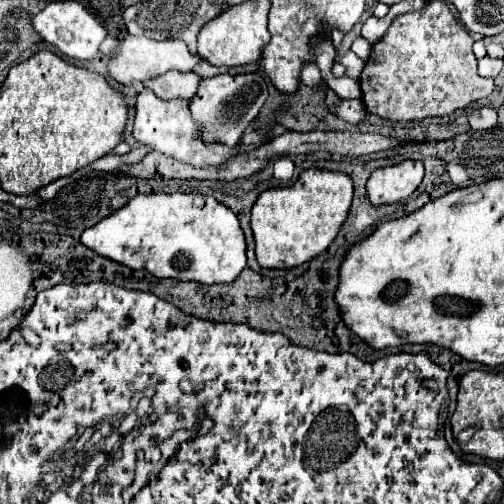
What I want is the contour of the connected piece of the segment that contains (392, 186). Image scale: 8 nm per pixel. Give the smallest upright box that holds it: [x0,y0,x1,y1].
[367,160,423,204]

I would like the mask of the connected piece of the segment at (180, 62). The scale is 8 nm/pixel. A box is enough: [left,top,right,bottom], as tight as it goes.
[107,34,203,84]

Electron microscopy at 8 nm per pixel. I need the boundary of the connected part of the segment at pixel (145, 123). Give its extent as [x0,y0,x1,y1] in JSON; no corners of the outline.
[133,88,269,168]

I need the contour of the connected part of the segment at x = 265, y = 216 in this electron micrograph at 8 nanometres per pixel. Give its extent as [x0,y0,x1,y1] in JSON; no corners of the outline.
[251,168,351,268]

